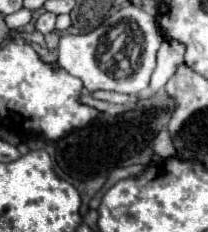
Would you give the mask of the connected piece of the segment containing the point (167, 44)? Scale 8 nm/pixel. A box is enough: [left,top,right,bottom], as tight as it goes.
[150,40,186,92]

